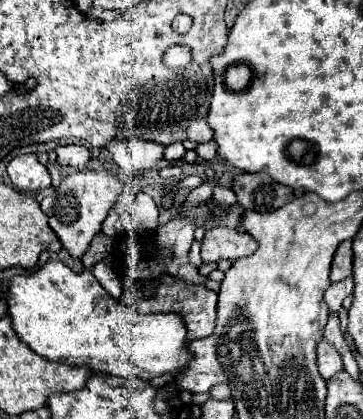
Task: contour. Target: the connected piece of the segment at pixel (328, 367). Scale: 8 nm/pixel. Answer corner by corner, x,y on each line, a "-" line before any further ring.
321,339
317,345
317,365
319,365
323,379
331,379
337,371
343,369
339,353
325,339

